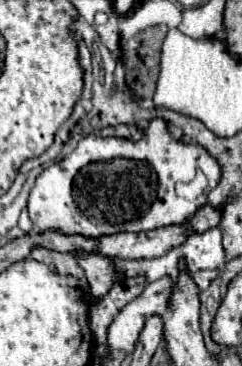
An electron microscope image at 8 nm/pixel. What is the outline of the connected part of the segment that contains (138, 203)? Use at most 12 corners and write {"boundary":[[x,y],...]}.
{"boundary":[[153,118],[85,136],[29,192],[37,234],[101,238],[185,222],[175,182],[221,166]]}

